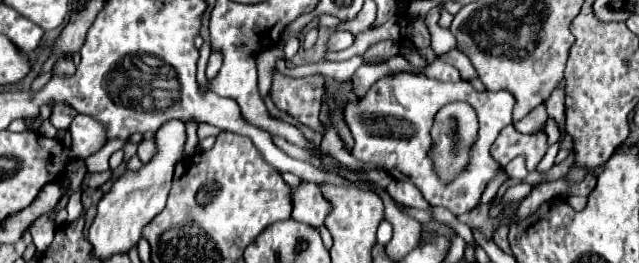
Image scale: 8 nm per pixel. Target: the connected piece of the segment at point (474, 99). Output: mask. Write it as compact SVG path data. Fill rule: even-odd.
M396 73L384 79L378 79L362 99L342 103L344 121L356 141L352 155L364 163L380 165L398 181L414 183L424 199L430 205L442 205L450 209L454 215L468 213L480 201L486 185L500 173L500 165L490 155L490 145L498 137L498 133L512 123L512 105L514 97L506 91L476 91L468 81L458 83L440 83L422 75L412 73ZM450 101L466 101L470 103L480 121L478 143L474 145L470 167L452 183L444 185L436 175L432 161L428 157L430 149L430 125L436 111Z

